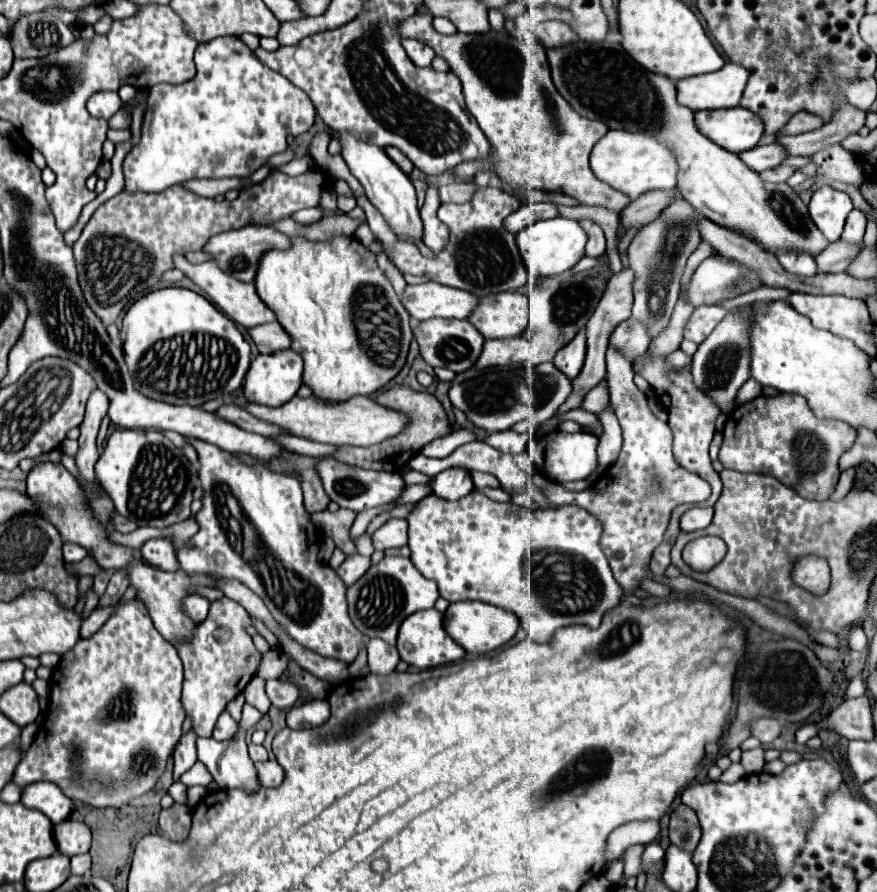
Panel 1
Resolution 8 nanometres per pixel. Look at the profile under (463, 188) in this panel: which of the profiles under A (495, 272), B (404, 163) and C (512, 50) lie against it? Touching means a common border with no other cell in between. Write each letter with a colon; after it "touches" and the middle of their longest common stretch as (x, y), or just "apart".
A: touches (460, 202)
B: apart
C: touches (462, 179)

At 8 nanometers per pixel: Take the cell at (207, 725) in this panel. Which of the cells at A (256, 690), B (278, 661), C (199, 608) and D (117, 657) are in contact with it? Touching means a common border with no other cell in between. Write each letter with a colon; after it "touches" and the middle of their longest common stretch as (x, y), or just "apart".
A: touches (248, 683)
B: touches (258, 664)
C: touches (207, 614)
D: touches (183, 679)

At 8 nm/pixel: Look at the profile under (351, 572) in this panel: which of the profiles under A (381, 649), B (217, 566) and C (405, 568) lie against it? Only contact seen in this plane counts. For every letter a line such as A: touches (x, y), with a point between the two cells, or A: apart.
A: apart
B: touches (340, 579)
C: touches (360, 578)

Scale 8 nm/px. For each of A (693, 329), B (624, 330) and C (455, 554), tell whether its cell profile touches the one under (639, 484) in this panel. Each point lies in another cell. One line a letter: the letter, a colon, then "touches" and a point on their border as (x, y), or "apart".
A: apart
B: touches (621, 355)
C: touches (601, 540)

